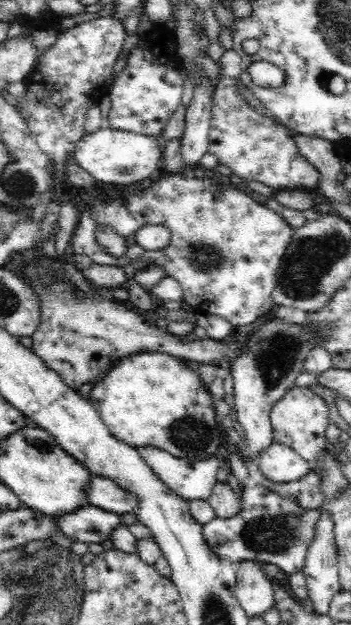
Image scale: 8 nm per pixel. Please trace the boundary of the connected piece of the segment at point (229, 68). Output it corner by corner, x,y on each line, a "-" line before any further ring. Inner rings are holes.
226,50
221,59
222,67
213,90
211,116
209,117
208,152
215,154
219,168
239,176
241,180
254,180
273,190
302,187
309,190
320,174
313,165
305,162
290,136
293,131
284,130
271,117
257,115
235,93
234,78
240,76
240,56
233,50

